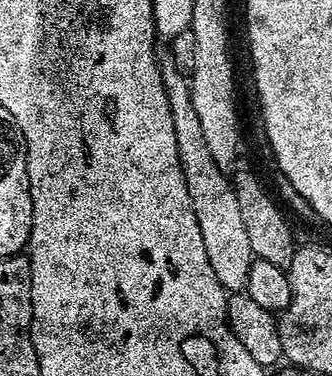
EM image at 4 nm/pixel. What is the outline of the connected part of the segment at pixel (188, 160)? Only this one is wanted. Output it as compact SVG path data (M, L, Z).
M170 56L161 57L158 65L166 88L170 116L174 120L174 140L178 140L178 160L182 176L186 176L190 204L194 204L194 216L198 216L198 228L202 230L202 240L206 244L206 256L210 259L210 268L214 268L214 276L218 276L225 290L243 291L254 255L250 248L250 240L246 237L242 208L238 208L236 187L232 185L231 177L220 171L223 170L221 163L214 160L210 148L206 146L206 136L202 134L198 112L194 112L189 75L176 67Z

